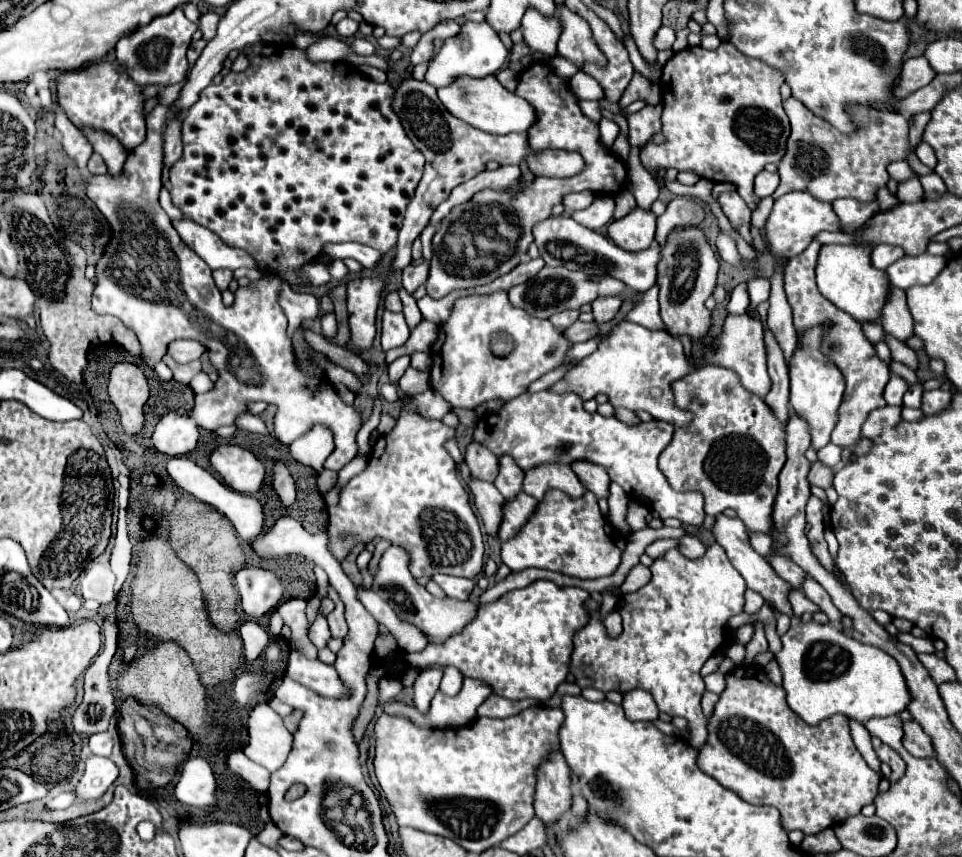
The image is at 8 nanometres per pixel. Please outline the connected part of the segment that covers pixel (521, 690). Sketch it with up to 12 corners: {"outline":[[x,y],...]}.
{"outline":[[535,580],[405,654],[547,702],[589,622],[585,590]]}

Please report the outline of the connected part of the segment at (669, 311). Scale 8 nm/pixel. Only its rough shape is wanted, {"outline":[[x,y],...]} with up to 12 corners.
{"outline":[[699,226],[659,244],[661,318],[673,336],[705,336],[717,254]]}

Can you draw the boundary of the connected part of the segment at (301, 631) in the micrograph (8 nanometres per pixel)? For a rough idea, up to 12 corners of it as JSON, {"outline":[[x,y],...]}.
{"outline":[[283,602],[277,612],[291,628],[299,650],[317,658],[317,648],[307,638],[307,602]]}

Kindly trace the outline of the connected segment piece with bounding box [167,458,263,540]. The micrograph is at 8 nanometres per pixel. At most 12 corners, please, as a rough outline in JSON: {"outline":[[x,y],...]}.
{"outline":[[171,458],[169,476],[223,512],[243,540],[263,528],[257,498],[233,492],[187,458]]}

